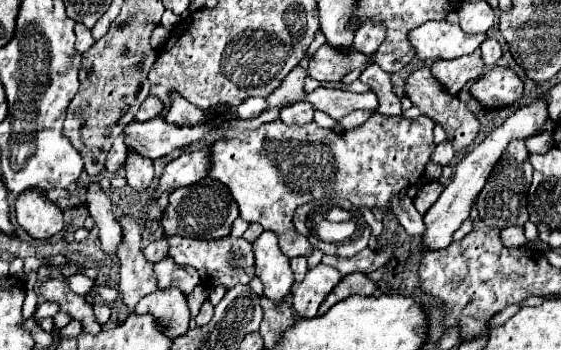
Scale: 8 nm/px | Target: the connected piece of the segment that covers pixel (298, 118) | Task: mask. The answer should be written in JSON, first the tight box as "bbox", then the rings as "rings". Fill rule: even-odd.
{"bbox":[280,103,313,125],"rings":[[[295,103],[280,111],[280,119],[287,125],[305,125],[313,121],[313,109],[307,103]]]}

